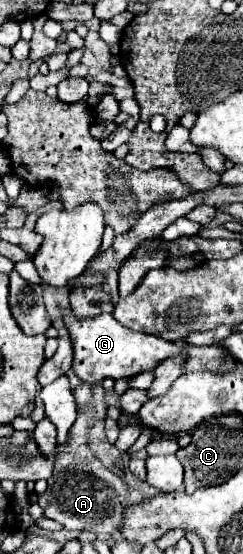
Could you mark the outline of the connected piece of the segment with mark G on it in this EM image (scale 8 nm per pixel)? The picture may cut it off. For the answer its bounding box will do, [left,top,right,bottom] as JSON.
[63,312,177,384]

